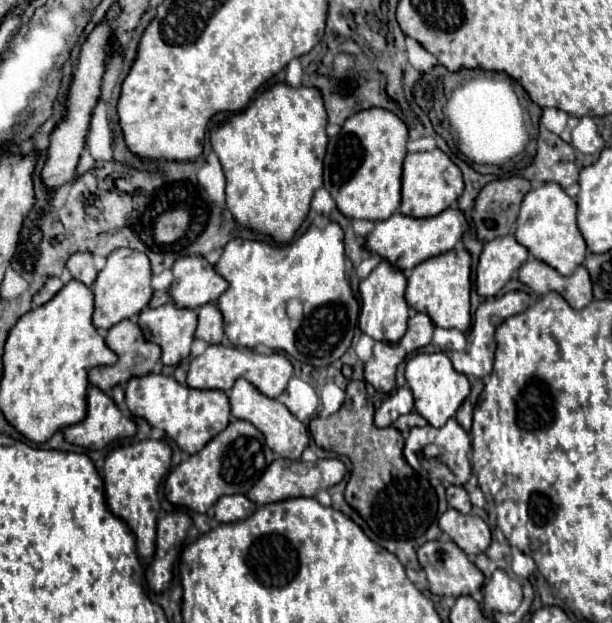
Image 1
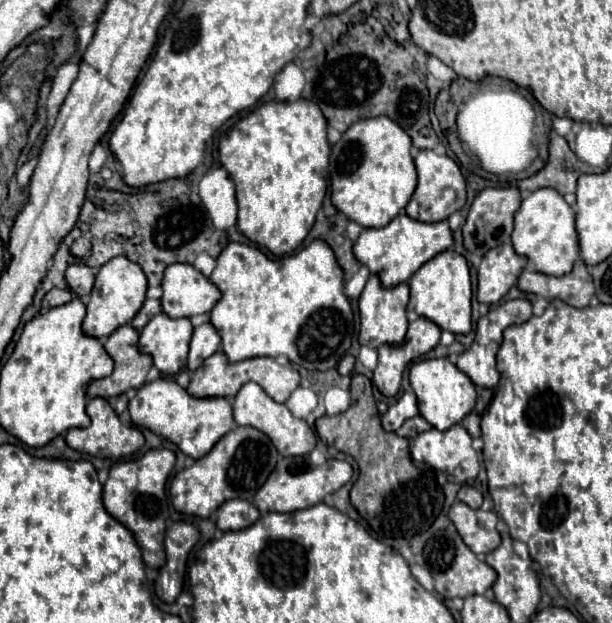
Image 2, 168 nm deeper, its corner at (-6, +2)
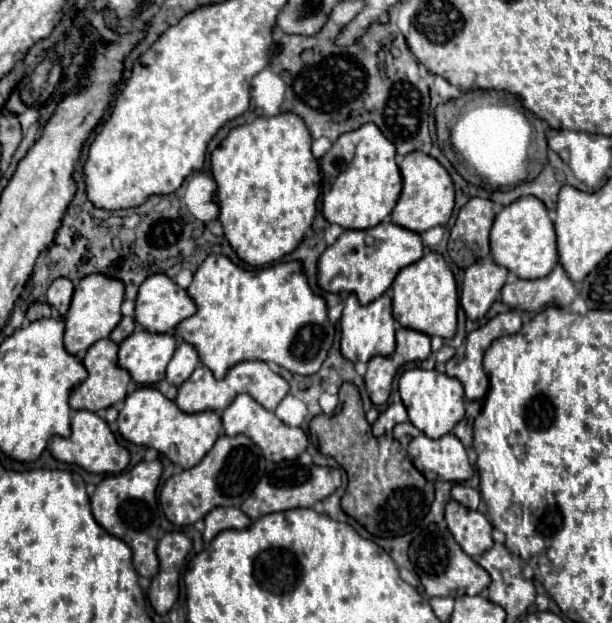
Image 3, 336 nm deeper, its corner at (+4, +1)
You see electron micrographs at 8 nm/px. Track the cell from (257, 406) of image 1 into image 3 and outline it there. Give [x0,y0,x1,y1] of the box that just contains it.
[223,393,307,461]

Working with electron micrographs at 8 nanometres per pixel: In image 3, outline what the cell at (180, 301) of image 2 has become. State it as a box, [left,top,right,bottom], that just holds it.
[135,273,197,333]

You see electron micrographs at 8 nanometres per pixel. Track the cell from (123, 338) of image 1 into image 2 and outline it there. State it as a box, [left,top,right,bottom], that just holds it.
[87,324,153,398]

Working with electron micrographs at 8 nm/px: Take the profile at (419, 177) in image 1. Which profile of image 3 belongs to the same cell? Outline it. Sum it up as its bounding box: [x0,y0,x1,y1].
[391,151,455,233]

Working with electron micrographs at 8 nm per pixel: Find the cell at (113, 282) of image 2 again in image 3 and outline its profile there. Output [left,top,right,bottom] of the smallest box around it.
[65,275,125,357]

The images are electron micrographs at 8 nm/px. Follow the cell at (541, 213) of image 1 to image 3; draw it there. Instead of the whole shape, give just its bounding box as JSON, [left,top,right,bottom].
[491,197,557,279]

